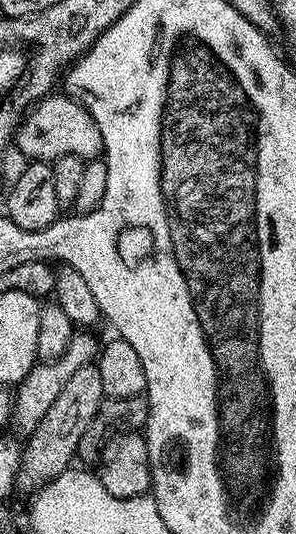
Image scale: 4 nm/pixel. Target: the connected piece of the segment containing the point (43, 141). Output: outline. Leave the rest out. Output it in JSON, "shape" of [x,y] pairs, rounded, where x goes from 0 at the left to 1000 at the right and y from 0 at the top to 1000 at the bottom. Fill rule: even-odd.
{"shape":[[[172,174],[149,189],[132,189],[101,202],[54,247],[54,275],[61,268],[64,279],[101,301],[142,301],[169,292],[199,298],[220,290],[253,290],[284,301],[301,301],[341,292],[351,283],[348,255],[328,225],[280,195],[274,200],[257,187],[196,176]],[[179,215],[182,230],[169,225]]]}

